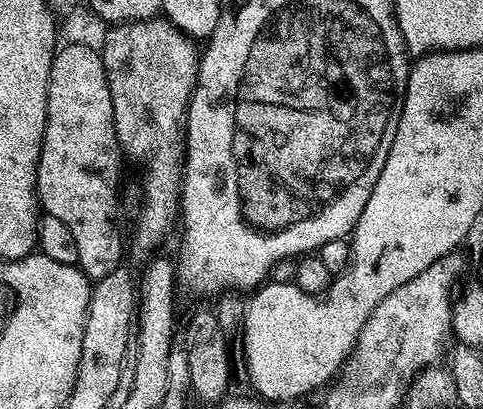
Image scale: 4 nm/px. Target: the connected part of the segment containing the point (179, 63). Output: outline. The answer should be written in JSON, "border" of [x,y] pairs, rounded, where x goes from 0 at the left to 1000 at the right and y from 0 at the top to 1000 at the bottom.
{"border":[[[337,39],[251,54],[226,73],[205,127],[236,254],[240,337],[263,384],[298,396],[298,496],[282,533],[282,575],[269,582],[269,631],[273,621],[277,638],[298,645],[329,614],[323,609],[377,523],[389,247],[406,210],[416,125]]]}

